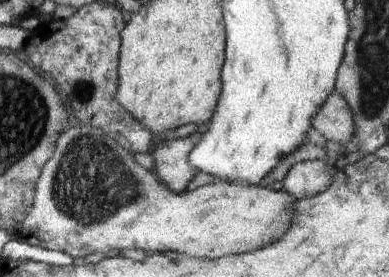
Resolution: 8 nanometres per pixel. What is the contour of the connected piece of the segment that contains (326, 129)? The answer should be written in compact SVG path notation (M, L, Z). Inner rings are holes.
M334 91L312 117L312 127L320 131L327 142L346 144L354 136L356 123L348 103Z

